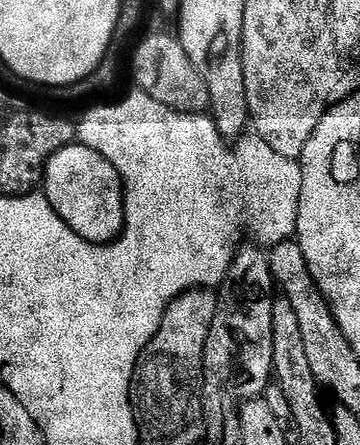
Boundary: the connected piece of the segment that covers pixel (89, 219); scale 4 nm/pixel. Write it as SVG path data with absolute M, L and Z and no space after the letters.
M82 142L63 147L48 163L42 193L50 205L88 243L110 243L124 230L124 182L115 164Z

